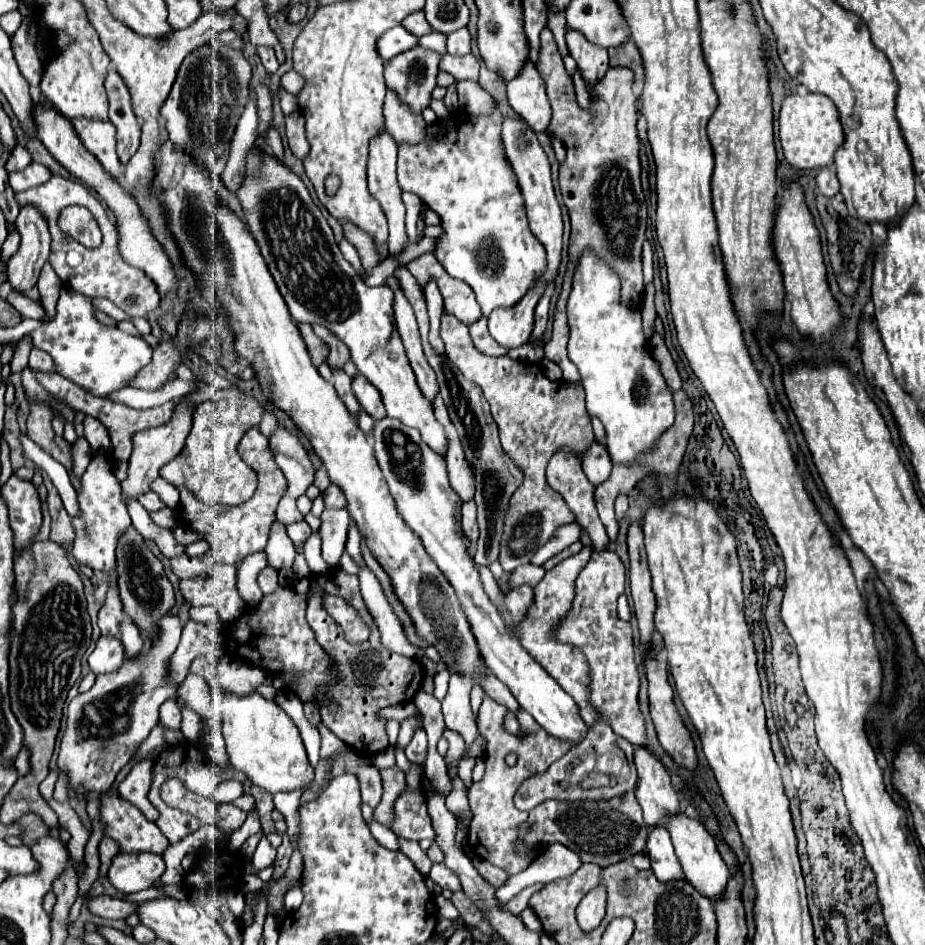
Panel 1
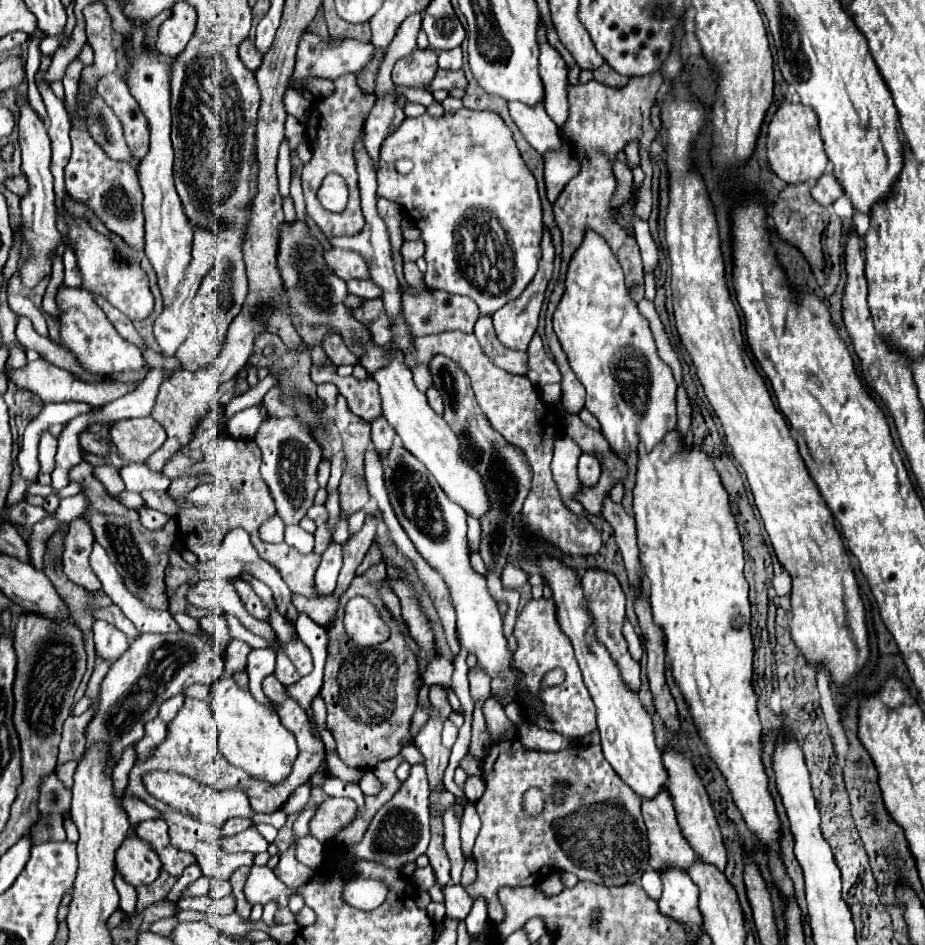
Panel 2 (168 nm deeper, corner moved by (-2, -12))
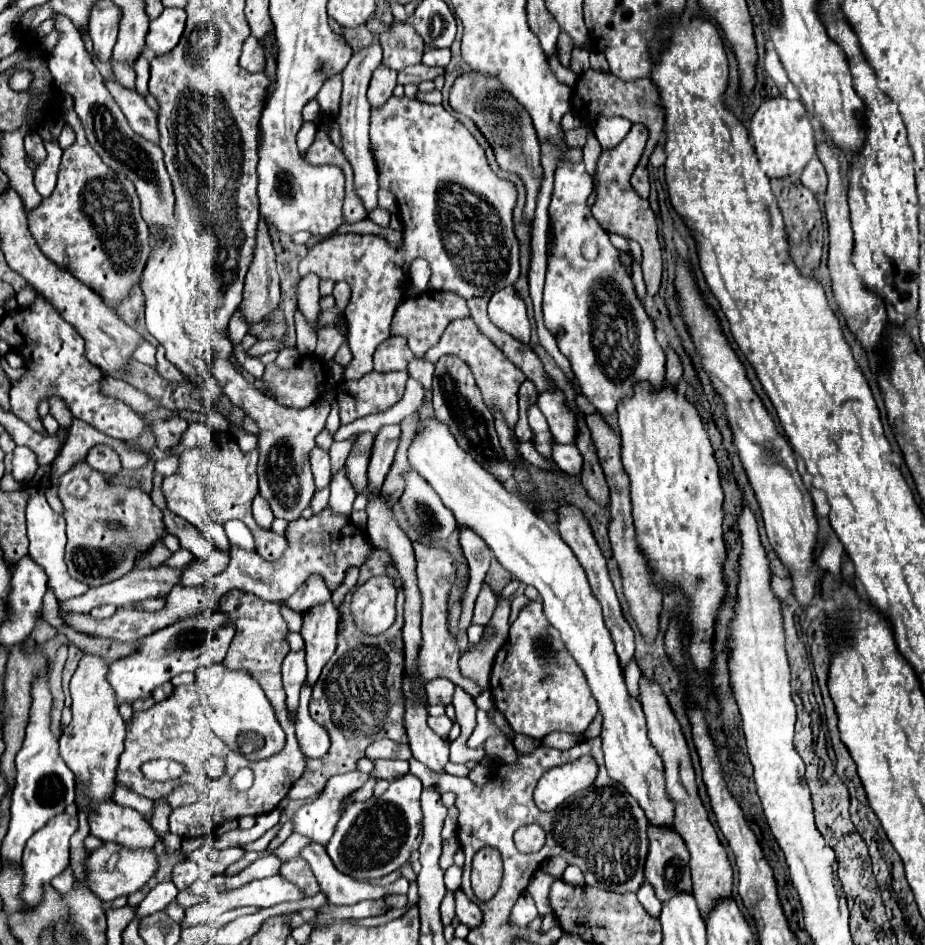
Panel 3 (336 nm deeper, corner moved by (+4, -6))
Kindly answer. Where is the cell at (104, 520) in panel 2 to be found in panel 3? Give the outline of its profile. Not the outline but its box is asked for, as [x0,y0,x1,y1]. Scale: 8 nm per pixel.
[144,542,170,568]

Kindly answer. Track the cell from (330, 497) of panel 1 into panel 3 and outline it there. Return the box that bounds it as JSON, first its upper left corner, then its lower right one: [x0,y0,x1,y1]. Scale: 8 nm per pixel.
[346,432,374,494]

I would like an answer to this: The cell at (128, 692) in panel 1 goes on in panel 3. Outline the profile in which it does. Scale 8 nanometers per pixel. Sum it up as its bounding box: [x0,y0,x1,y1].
[108,612,234,704]

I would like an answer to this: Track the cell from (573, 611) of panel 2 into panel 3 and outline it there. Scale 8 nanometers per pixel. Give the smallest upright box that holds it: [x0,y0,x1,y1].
[408,420,674,828]

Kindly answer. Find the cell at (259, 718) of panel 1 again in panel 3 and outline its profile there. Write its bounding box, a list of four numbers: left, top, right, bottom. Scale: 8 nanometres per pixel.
[194,662,284,760]

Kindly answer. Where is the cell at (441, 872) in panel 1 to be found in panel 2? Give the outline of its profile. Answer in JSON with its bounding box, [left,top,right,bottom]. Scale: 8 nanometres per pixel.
[442,884,472,920]

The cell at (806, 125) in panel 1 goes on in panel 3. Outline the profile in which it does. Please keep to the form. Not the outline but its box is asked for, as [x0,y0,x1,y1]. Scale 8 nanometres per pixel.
[750,96,816,178]

